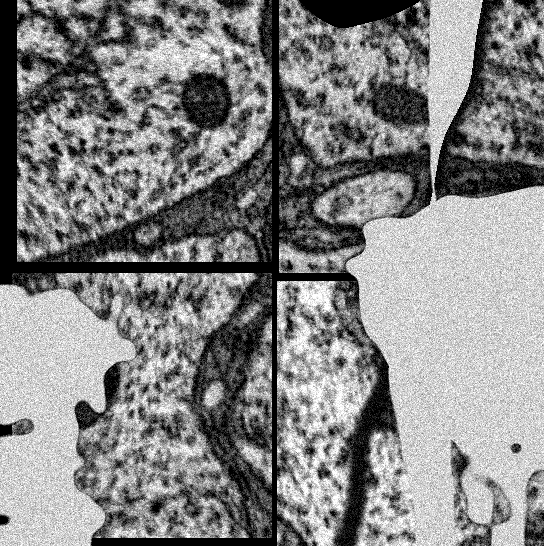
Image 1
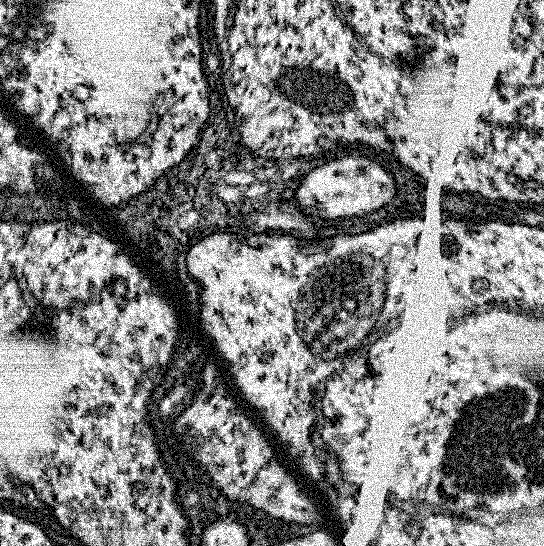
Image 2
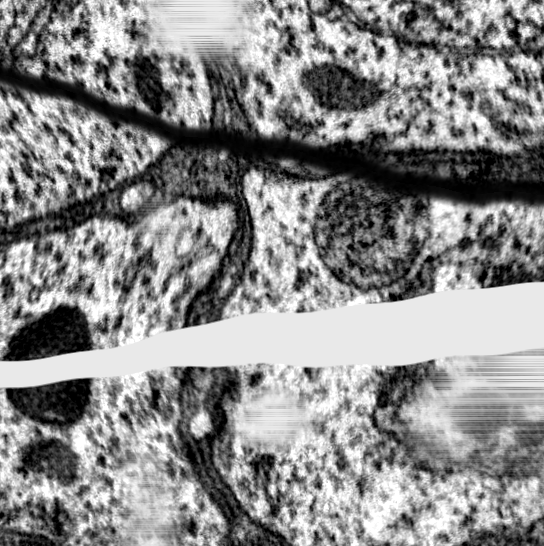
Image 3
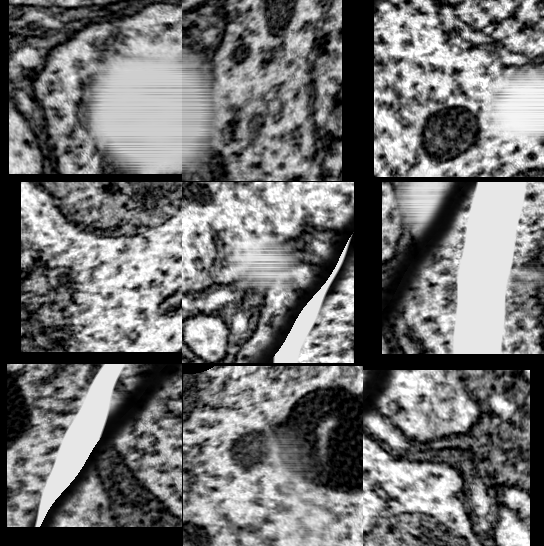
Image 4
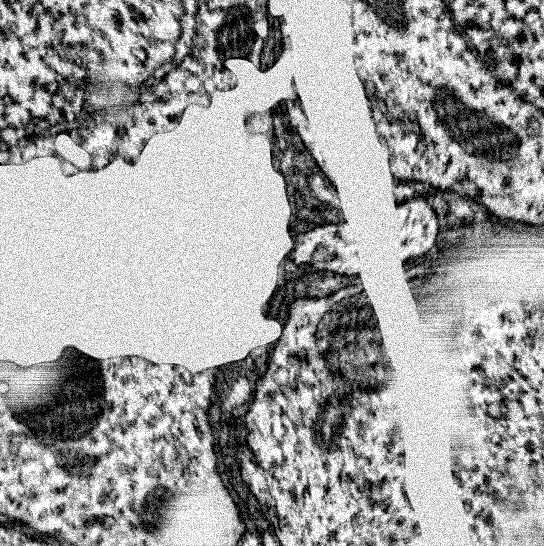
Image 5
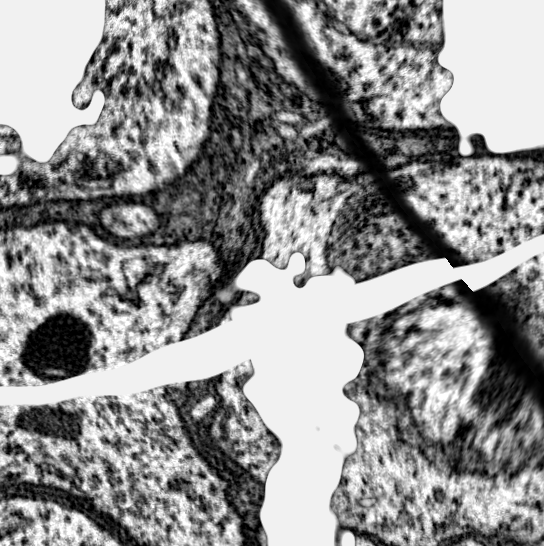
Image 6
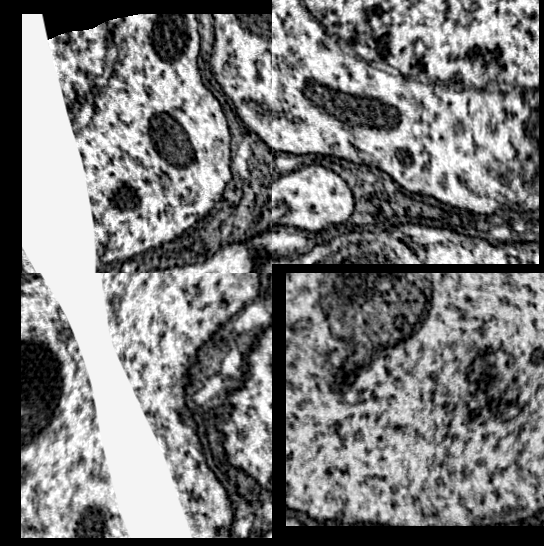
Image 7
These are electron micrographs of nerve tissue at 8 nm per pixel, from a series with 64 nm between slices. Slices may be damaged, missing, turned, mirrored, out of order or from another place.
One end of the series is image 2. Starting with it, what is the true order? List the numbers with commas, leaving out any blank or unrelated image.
2, 6, 3, 1, 4, 7, 5

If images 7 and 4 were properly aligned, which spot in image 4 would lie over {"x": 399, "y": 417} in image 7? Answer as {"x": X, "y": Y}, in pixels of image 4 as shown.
{"x": 532, "y": 219}

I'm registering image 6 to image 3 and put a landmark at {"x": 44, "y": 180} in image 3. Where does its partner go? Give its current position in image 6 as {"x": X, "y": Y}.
{"x": 16, "y": 185}

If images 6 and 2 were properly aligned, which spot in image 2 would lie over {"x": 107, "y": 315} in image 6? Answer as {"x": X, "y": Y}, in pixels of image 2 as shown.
{"x": 90, "y": 310}

